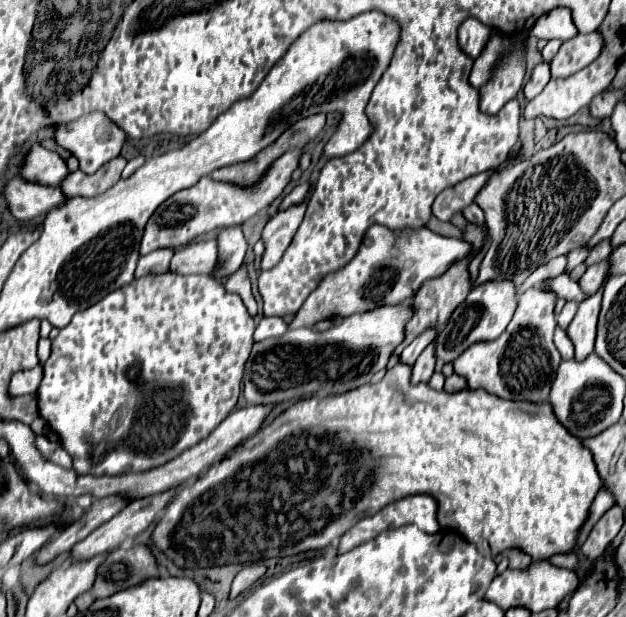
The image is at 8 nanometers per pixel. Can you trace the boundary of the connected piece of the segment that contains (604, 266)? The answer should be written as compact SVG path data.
M610 256L604 258L598 264L588 266L588 270L584 272L584 276L580 278L580 288L586 294L594 294L604 284L604 280L608 278L608 272L610 272Z

